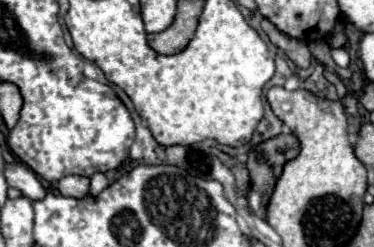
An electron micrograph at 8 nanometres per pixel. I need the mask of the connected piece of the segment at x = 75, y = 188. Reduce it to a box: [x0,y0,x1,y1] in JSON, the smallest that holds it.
[58,176,90,198]

